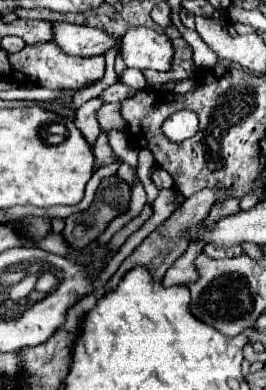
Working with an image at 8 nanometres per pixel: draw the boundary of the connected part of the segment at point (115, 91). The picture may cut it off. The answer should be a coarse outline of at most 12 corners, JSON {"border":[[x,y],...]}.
{"border":[[117,82],[101,94],[105,102],[123,102],[135,94]]}

